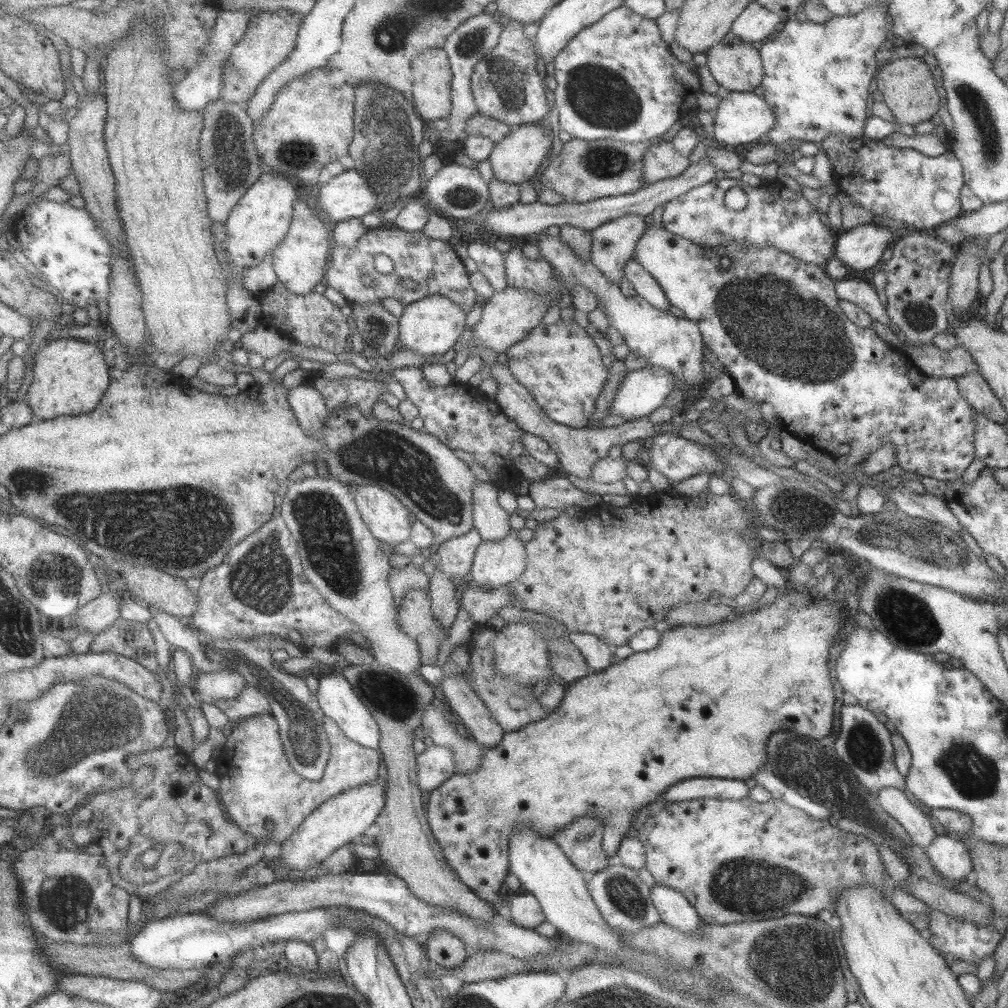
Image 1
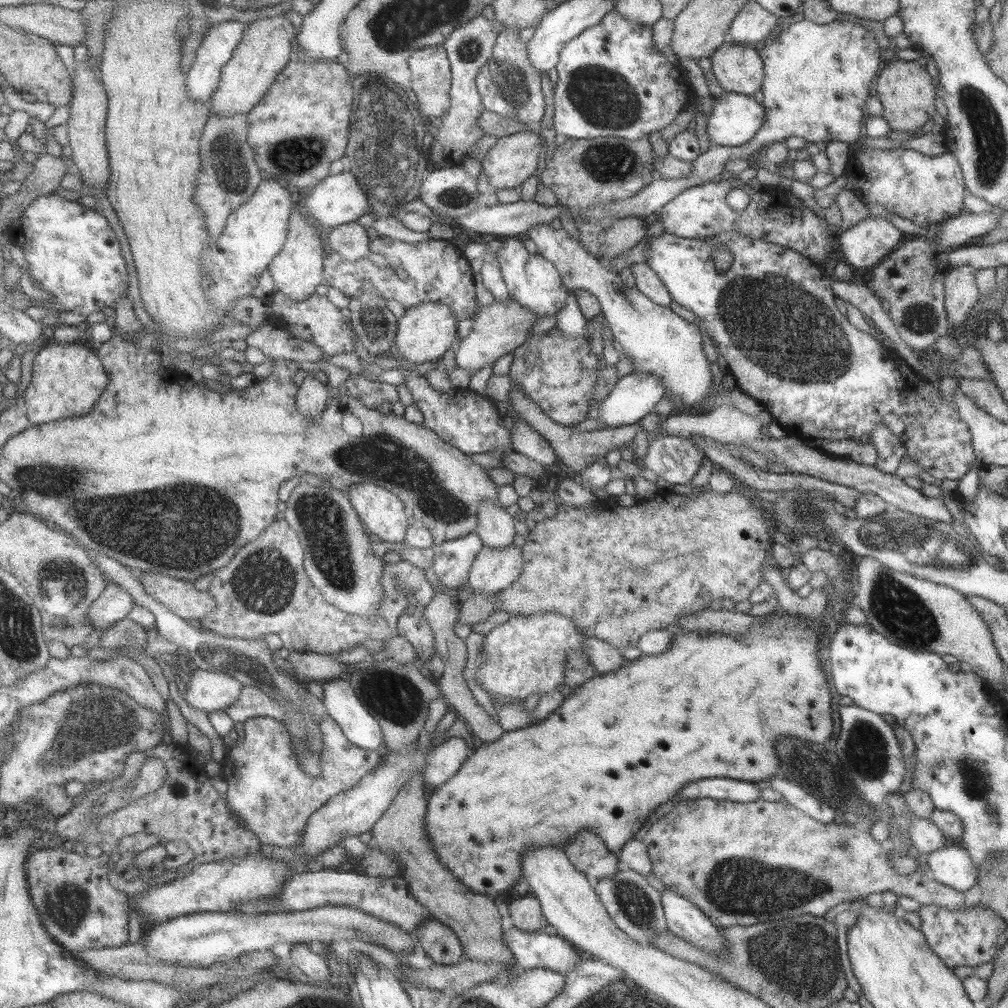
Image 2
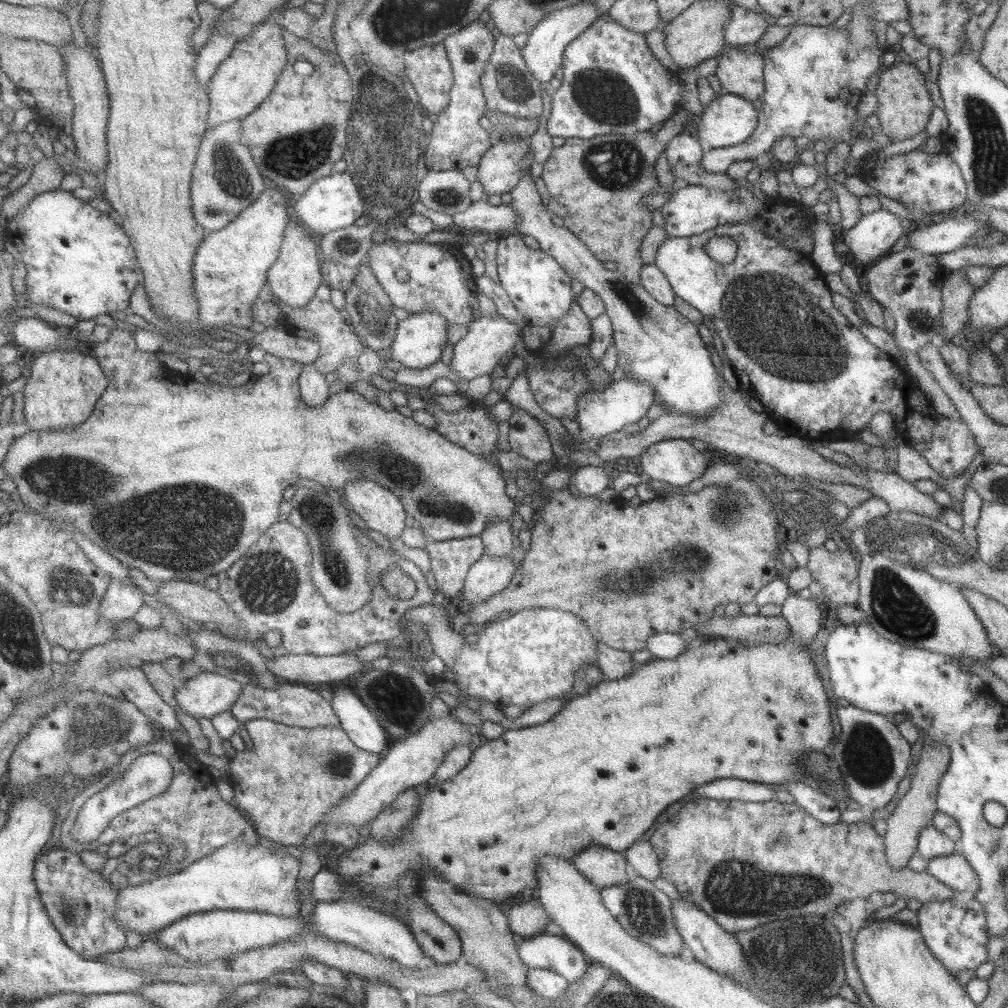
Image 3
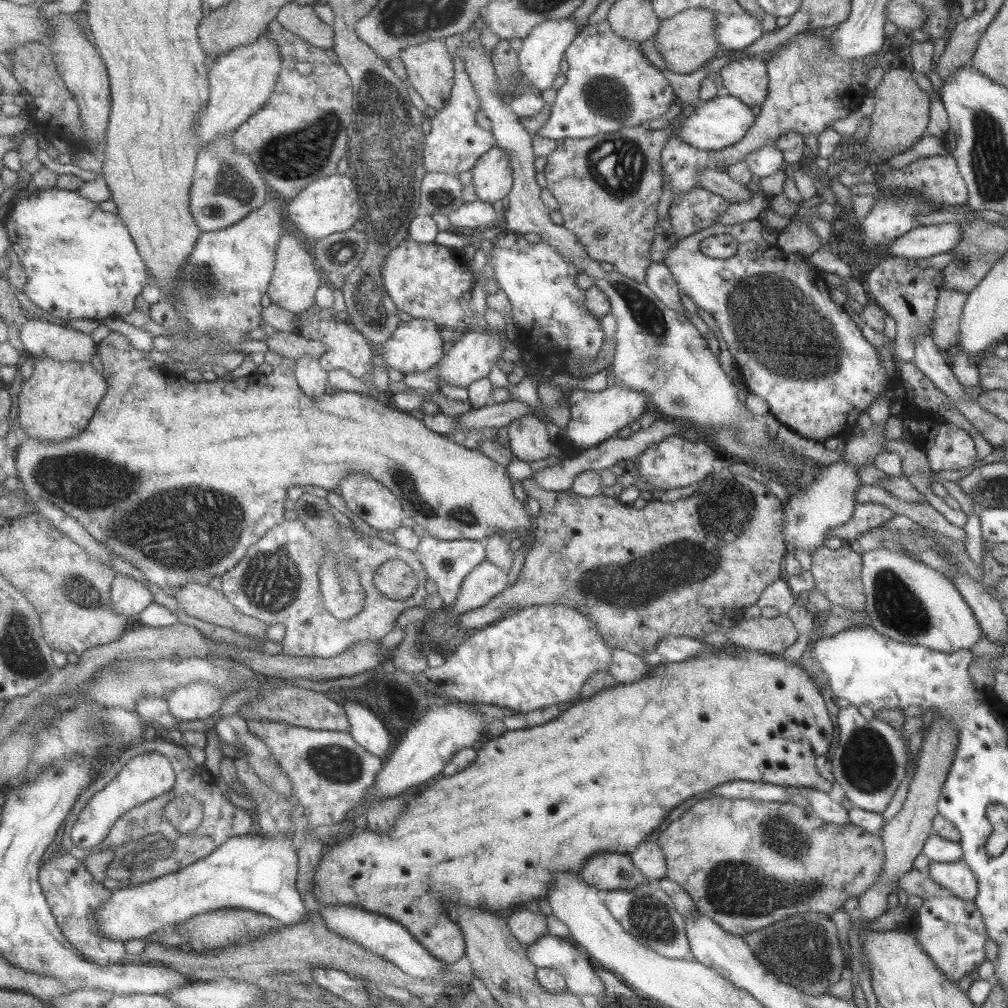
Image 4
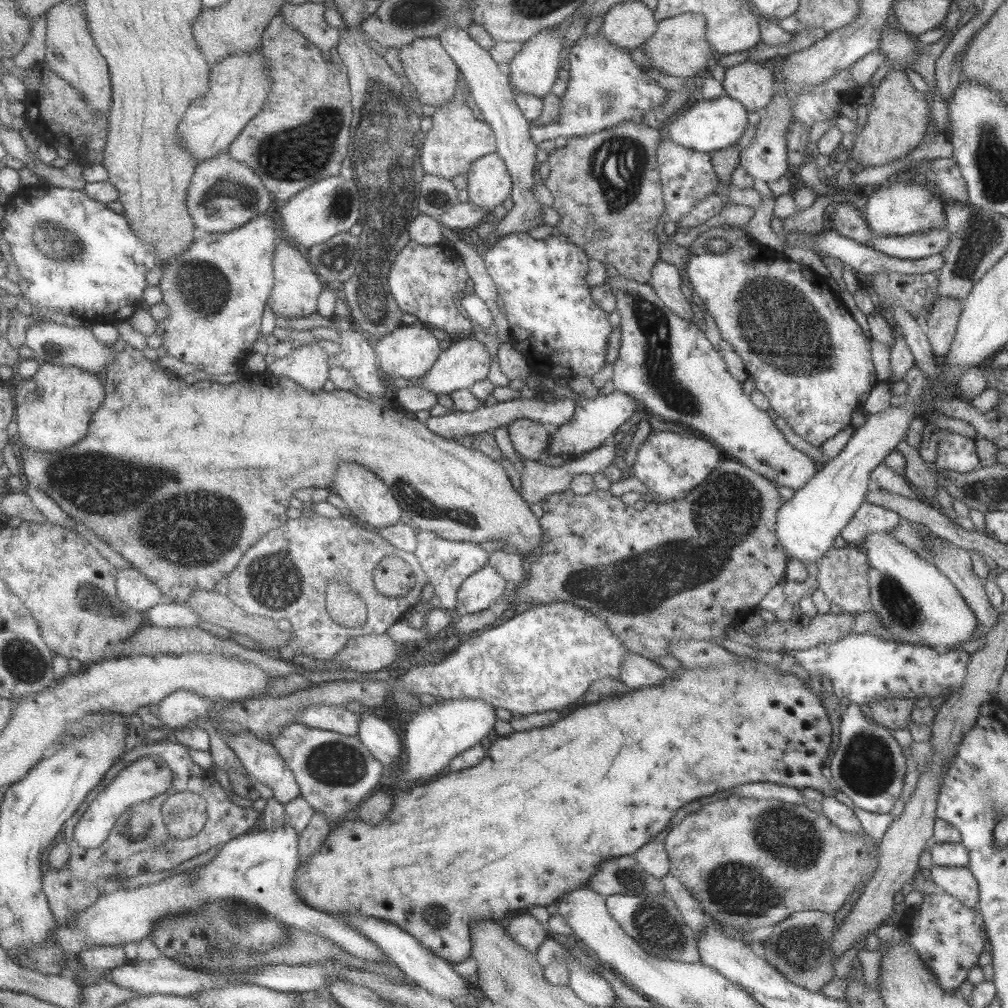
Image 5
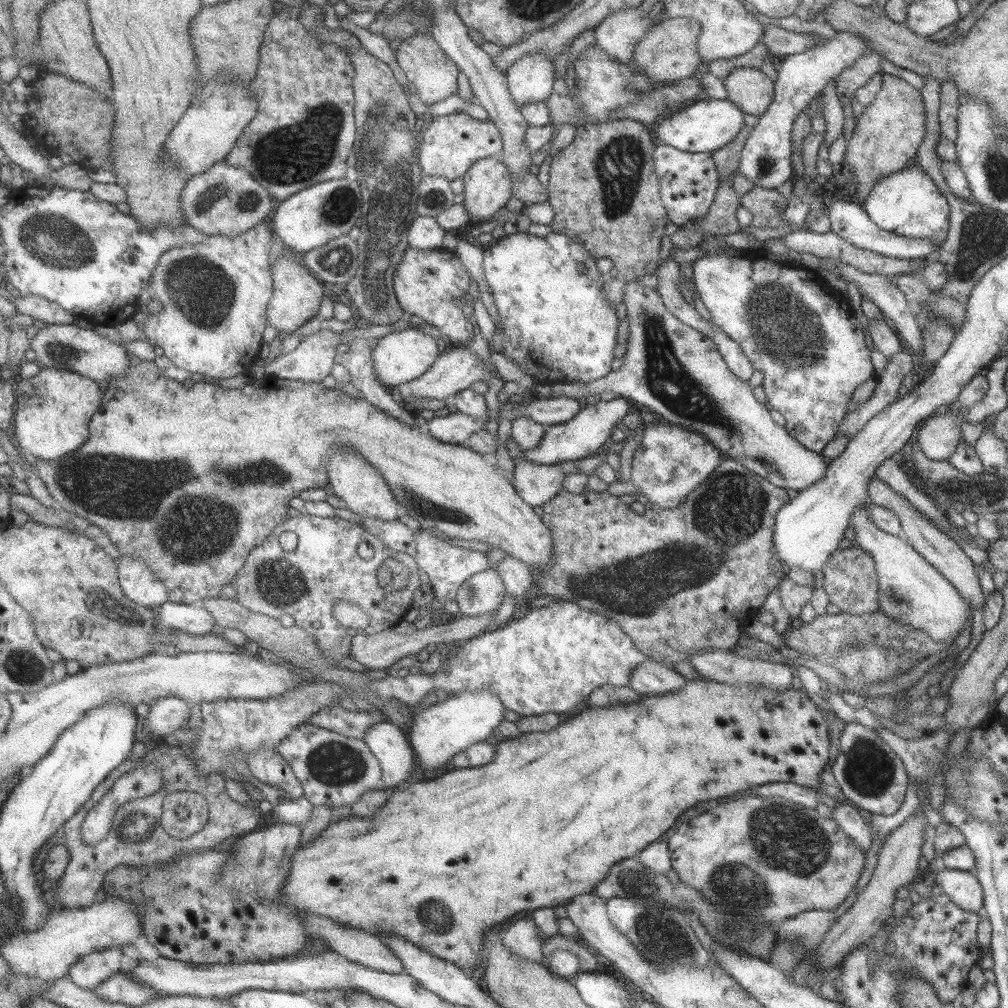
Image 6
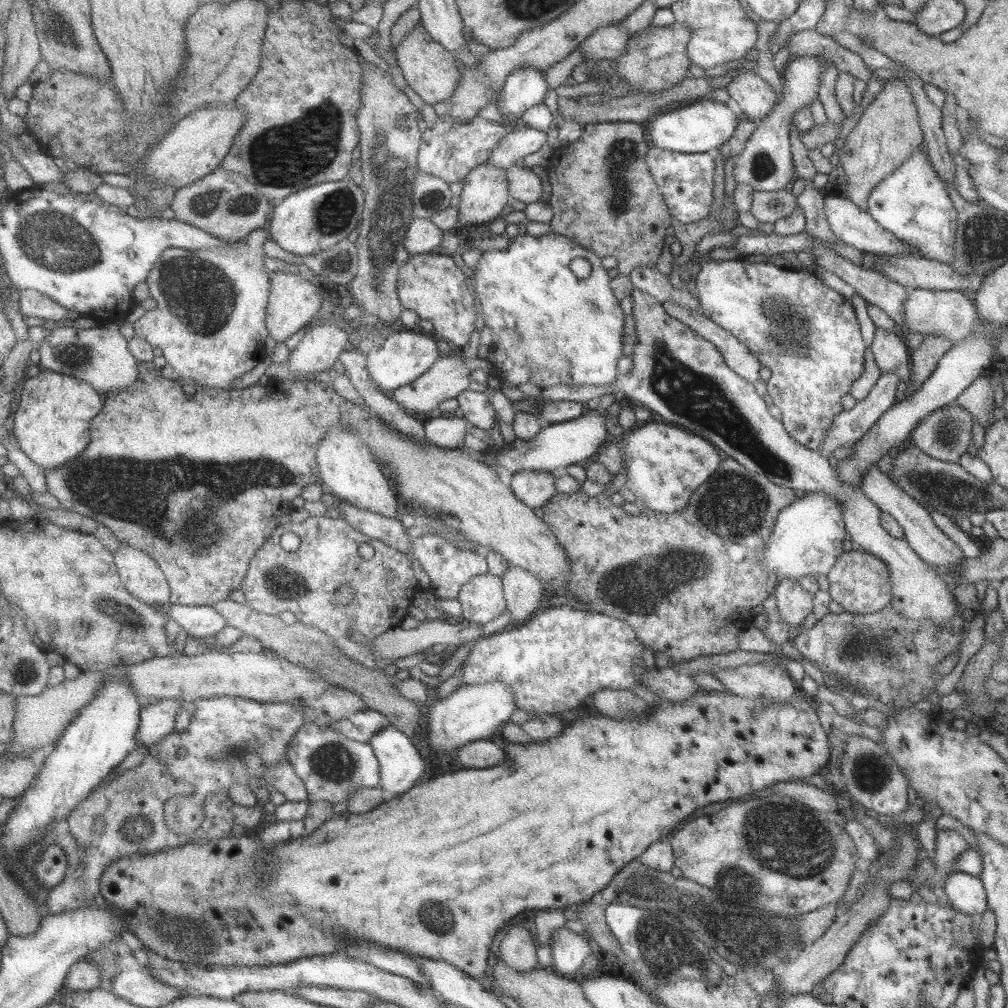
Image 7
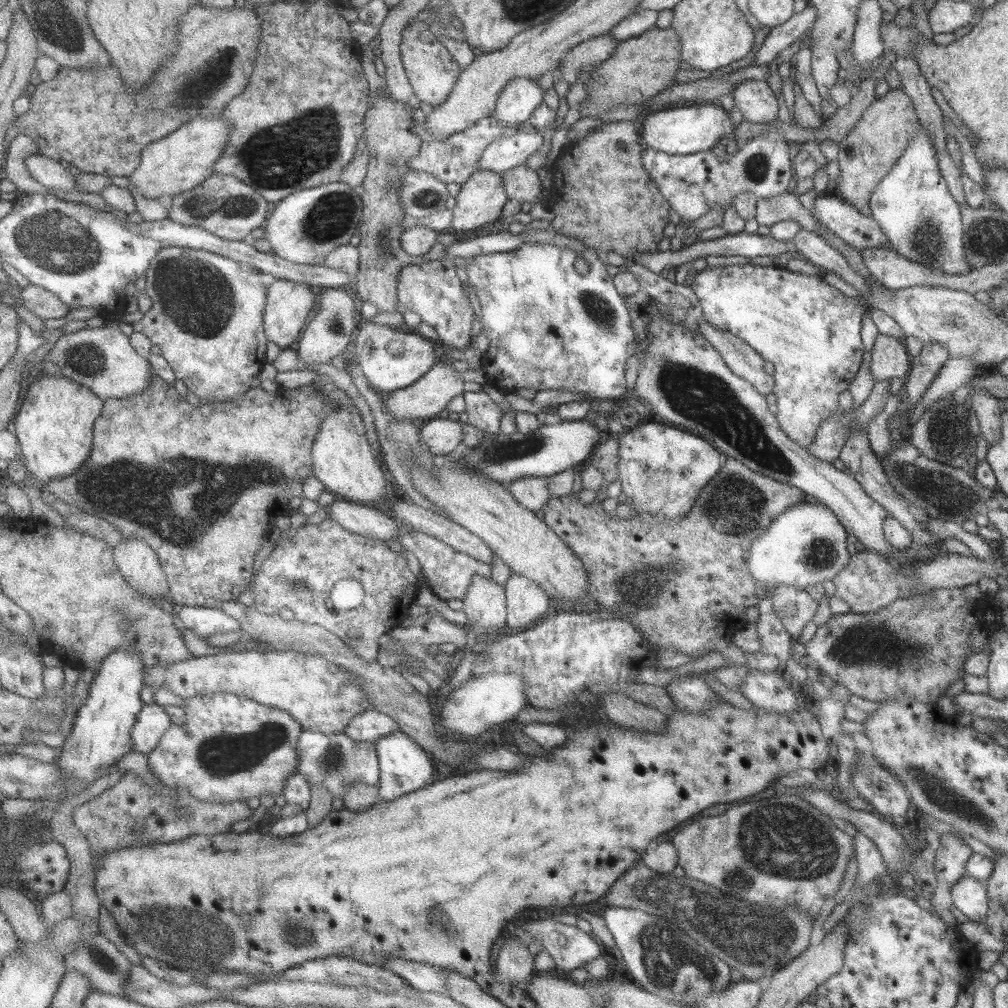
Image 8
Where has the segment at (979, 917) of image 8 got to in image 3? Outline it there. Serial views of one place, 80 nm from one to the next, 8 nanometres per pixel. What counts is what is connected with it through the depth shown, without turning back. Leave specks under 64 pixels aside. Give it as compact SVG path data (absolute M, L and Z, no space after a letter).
M955 852L930 858L927 873L941 884L952 888L955 893L963 891L976 893L980 889L977 873L964 856Z

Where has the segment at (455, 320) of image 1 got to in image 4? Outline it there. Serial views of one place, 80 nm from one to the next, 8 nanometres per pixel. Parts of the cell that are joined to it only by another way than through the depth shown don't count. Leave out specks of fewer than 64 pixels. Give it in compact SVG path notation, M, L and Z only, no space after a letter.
M412 317L410 320L402 322L395 334L382 346L383 356L387 362L386 366L403 374L425 372L443 356L441 344L443 344L443 340L439 336L439 326L434 320Z

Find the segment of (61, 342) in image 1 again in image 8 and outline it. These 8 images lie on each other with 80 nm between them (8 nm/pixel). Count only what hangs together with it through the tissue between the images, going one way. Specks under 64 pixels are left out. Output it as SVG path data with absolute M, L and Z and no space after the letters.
M44 374L36 378L22 400L20 411L14 417L16 435L21 444L26 468L44 485L49 484L50 480L73 474L90 457L94 448L94 428L104 408L104 400L82 382L63 375Z

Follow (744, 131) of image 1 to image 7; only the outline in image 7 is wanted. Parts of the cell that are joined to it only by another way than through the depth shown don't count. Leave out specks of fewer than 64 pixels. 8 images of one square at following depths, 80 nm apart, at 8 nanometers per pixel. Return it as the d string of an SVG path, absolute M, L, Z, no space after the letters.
M704 98L691 102L685 107L657 115L654 120L646 122L644 126L649 131L647 134L649 142L655 148L683 154L714 153L721 144L731 138L738 121L737 115L729 109L726 103Z

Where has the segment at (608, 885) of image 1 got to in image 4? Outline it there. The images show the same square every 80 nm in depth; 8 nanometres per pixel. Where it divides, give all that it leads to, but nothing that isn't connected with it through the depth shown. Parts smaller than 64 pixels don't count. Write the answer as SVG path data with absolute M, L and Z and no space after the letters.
M649 880L638 884L633 890L610 890L603 892L604 903L610 915L639 942L665 958L683 959L690 948L684 931L684 917L674 907L673 901L655 882Z

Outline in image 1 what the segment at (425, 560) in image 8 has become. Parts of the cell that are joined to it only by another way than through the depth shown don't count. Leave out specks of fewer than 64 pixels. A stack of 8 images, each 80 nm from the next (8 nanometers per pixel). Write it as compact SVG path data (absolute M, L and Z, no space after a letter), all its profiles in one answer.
M473 527L469 533L443 542L435 550L439 561L434 570L439 570L439 574L447 576L449 580L458 584L458 579L470 573L475 550L481 542L477 530Z

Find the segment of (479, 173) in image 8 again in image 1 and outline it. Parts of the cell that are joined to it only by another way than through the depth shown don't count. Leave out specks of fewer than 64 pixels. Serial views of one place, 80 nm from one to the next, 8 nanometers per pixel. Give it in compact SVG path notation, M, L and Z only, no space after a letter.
M541 122L525 123L511 128L509 133L494 144L487 158L493 178L517 185L528 181L535 175L535 171L543 162L543 157L547 155L547 151L551 148L551 139L552 134L544 129Z

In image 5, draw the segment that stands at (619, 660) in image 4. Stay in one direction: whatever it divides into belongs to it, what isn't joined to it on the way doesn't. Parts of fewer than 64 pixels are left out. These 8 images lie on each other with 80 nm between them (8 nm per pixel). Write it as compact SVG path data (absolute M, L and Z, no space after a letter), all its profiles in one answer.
M625 653L618 668L618 680L629 689L638 689L651 685L658 685L672 677L673 672L665 672L662 667L651 659Z

